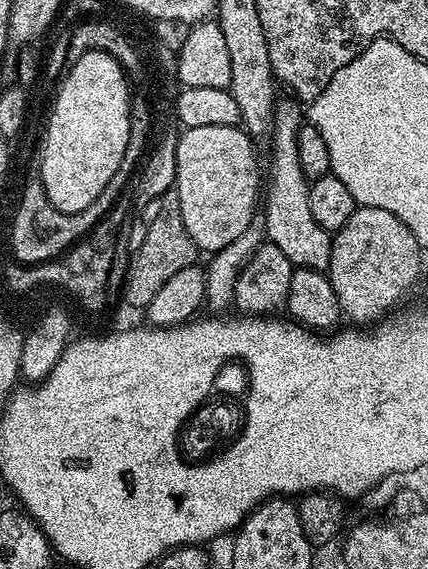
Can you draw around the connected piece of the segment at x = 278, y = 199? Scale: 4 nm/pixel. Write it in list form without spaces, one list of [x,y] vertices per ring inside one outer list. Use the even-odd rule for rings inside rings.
[[[279,100],[274,106],[274,127],[268,138],[270,144],[270,186],[265,186],[264,189],[264,204],[260,209],[260,219],[264,224],[264,237],[267,242],[276,247],[280,247],[280,251],[284,251],[284,255],[288,255],[288,259],[295,267],[299,269],[320,269],[323,271],[329,270],[330,260],[332,259],[332,235],[328,231],[324,231],[324,227],[320,227],[320,223],[316,223],[316,218],[312,216],[312,210],[308,203],[308,191],[310,190],[310,182],[307,181],[304,171],[300,171],[300,151],[298,150],[298,132],[302,130],[304,124],[304,113],[297,109],[299,106],[293,100],[282,101]]]

